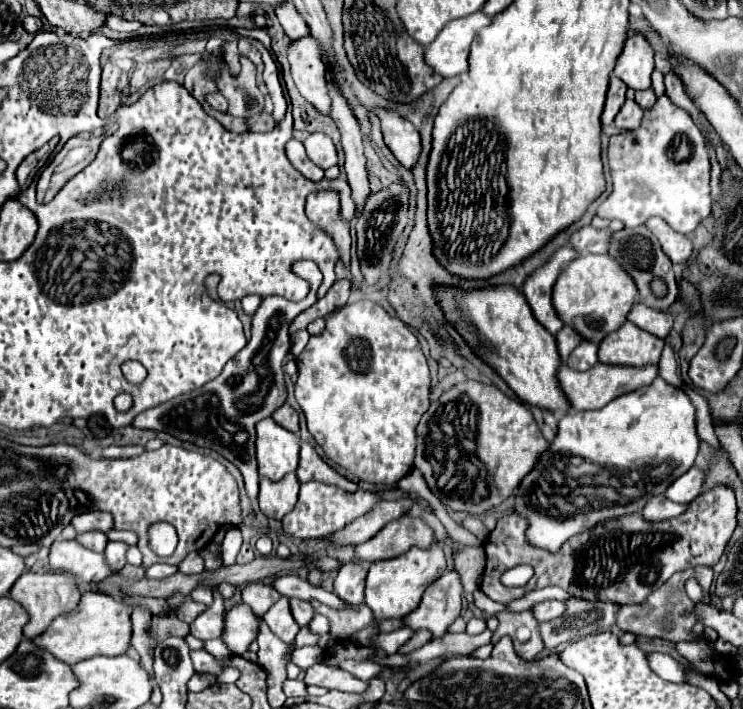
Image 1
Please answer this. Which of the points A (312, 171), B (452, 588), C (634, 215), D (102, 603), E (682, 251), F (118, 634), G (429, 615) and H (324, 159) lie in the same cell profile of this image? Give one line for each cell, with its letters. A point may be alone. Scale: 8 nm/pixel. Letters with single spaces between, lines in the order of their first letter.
A
B G
C
D F
E
H

